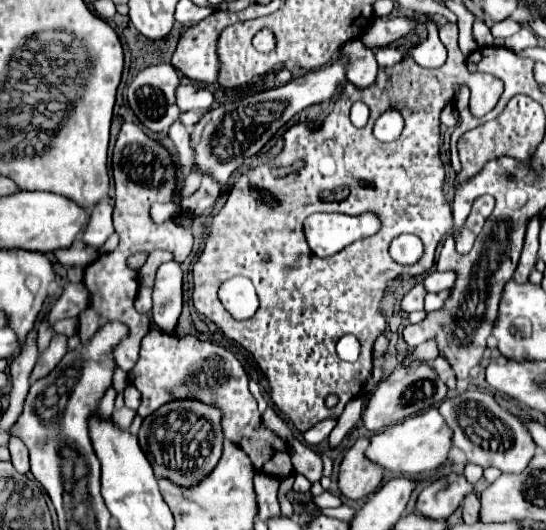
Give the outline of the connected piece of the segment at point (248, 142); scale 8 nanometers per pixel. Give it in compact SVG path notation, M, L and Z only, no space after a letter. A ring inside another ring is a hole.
M339 57L337 63L321 67L317 71L307 71L305 75L299 75L281 87L209 109L203 115L211 115L211 121L197 123L197 131L191 133L191 147L195 149L193 167L197 167L201 175L211 175L219 185L225 185L229 175L247 157L257 155L281 125L285 125L295 113L303 111L305 107L333 99L337 85L343 85L345 81L345 59Z

